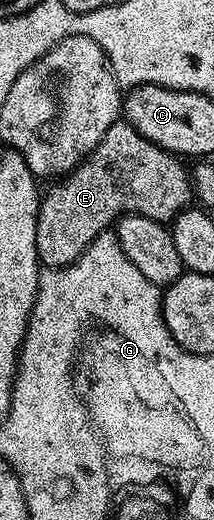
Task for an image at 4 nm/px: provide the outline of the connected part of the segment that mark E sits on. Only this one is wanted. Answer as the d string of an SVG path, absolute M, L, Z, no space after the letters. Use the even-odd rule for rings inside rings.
M120 121L112 125L91 154L40 198L37 217L40 264L49 268L75 263L84 249L122 215L140 215L166 224L187 210L193 199L192 183L188 170L180 163L162 147L157 151L131 151L131 124Z

